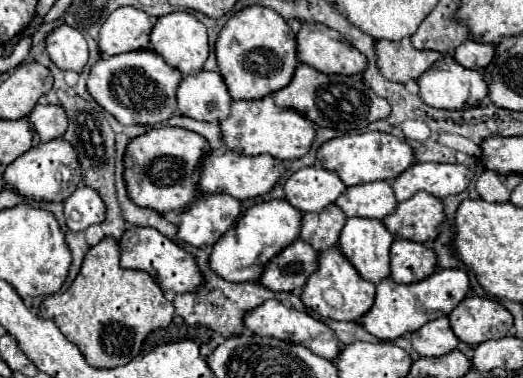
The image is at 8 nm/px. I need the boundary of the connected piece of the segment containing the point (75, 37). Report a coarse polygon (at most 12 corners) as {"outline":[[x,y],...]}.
{"outline":[[65,23],[45,49],[63,71],[81,73],[89,61],[85,37]]}

